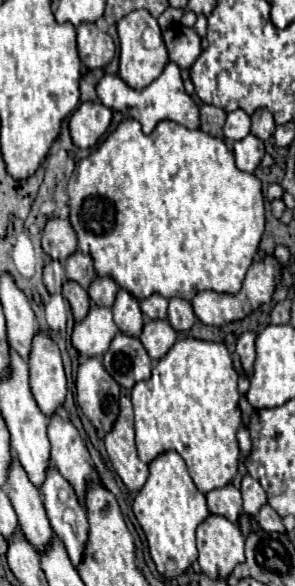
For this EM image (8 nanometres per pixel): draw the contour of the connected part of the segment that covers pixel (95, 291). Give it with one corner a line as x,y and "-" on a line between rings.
96,278
90,288
88,288
88,296
96,306
104,306
110,308
116,300
118,294
118,284
112,278

